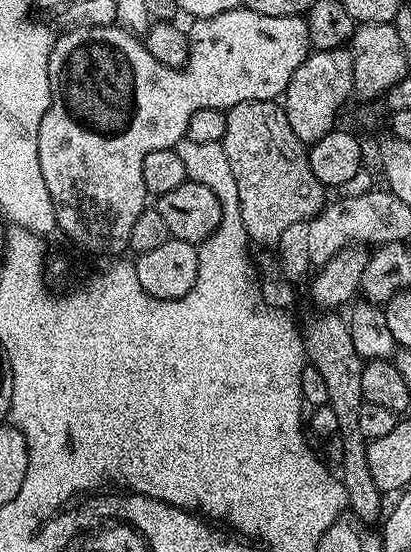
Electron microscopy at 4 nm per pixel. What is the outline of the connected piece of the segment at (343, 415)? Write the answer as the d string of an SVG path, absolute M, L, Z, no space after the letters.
M321 313L318 314L318 319L314 321L313 324L310 325L309 328L304 328L303 338L305 340L305 358L315 369L319 369L319 374L322 375L323 381L327 385L327 397L329 398L328 407L331 408L335 412L335 417L339 421L339 436L342 439L343 443L343 461L339 466L339 478L341 483L345 487L345 498L347 500L348 510L351 512L353 510L352 518L354 520L360 521L362 524L365 522L365 525L373 525L373 522L376 521L377 518L380 520L383 515L383 507L381 511L381 499L383 499L383 493L378 487L375 485L375 480L371 477L371 468L367 465L367 441L363 437L363 433L359 433L359 409L361 408L361 404L365 402L365 398L363 397L363 373L361 372L361 368L363 366L362 357L355 351L354 342L351 341L351 333L349 332L349 324L346 322L344 318L340 319L340 314L337 313Z

